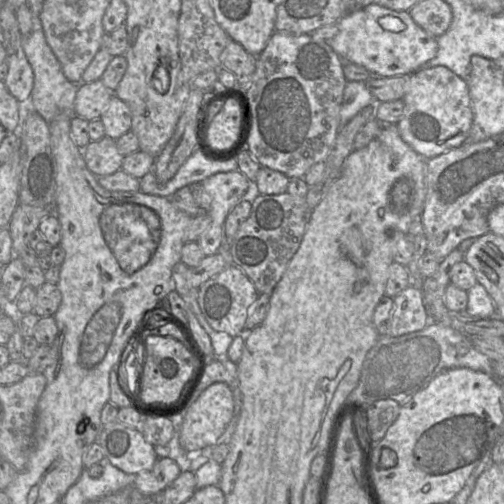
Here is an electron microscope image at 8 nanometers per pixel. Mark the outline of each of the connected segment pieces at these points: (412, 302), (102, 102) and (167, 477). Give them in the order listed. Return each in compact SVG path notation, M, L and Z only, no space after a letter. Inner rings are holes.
M409 285L393 297L394 307L389 320L387 336L396 337L424 329L431 324L423 304L422 290Z
M102 80L78 84L74 102L74 114L87 121L100 119L114 92Z
M159 458L151 470L135 475L134 486L145 496L161 493L181 473L177 463L170 458Z

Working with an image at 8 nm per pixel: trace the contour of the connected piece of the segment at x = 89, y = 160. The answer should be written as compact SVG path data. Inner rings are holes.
M104 136L98 141L90 141L82 150L83 159L89 171L96 177L112 175L122 168L124 156L118 151L116 140Z

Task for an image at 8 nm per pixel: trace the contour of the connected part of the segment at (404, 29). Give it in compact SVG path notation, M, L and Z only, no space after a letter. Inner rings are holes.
M375 2L345 13L336 24L337 34L325 42L344 63L363 66L372 76L409 76L424 67L438 51L437 38L418 26L408 11L392 10Z

